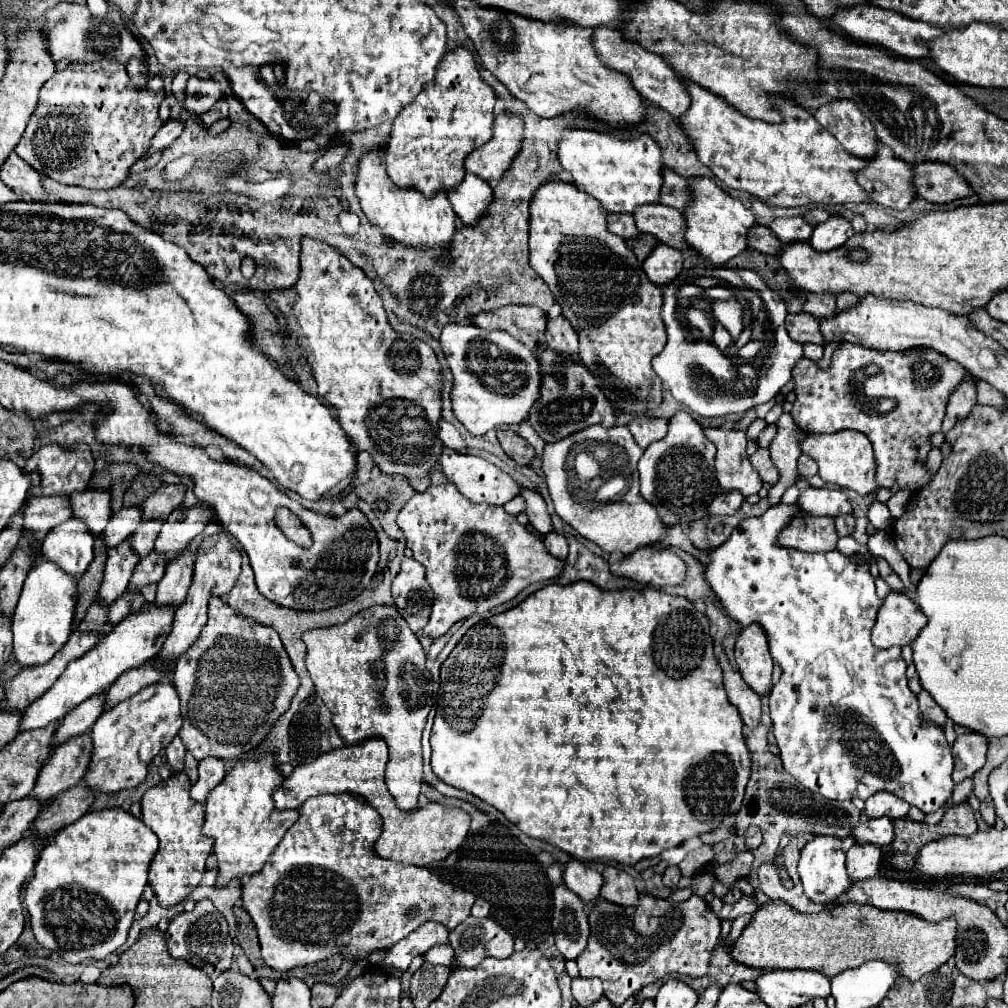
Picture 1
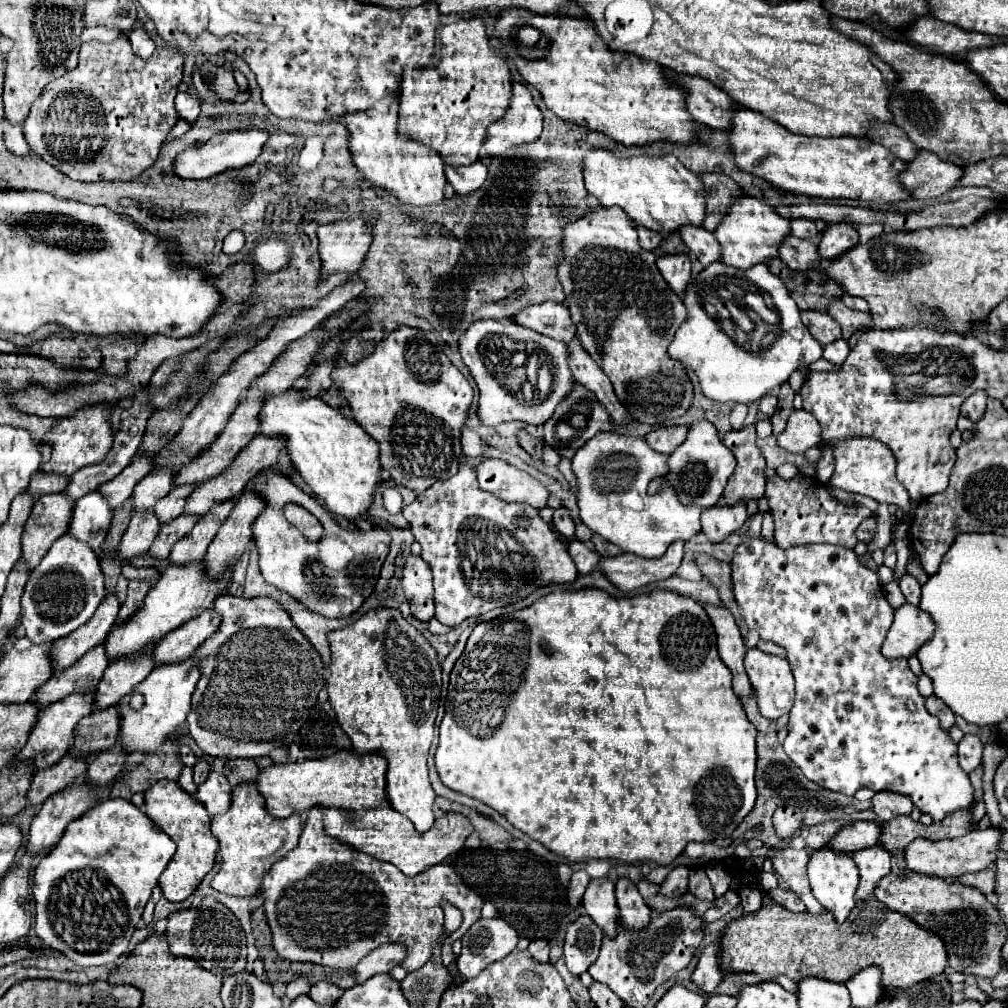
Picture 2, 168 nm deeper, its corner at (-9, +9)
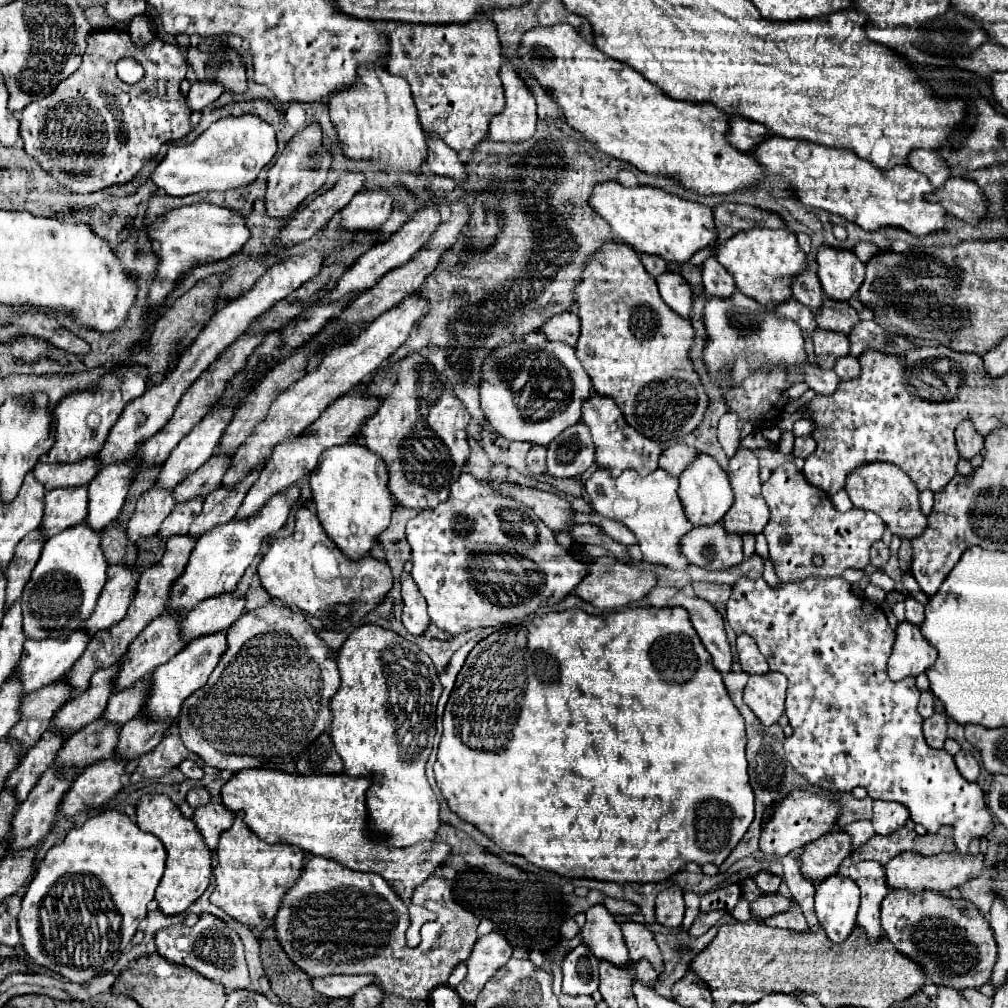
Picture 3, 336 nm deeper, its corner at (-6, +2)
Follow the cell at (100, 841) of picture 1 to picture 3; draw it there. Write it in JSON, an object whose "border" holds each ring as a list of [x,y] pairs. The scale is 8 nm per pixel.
{"border":[[[106,809],[86,819],[84,825],[70,829],[66,839],[60,845],[54,845],[40,861],[22,899],[18,927],[26,953],[38,965],[60,973],[74,983],[84,983],[110,971],[148,913],[146,905],[154,899],[154,891],[164,873],[164,861],[166,849],[162,841],[156,835],[142,831],[126,813]]]}

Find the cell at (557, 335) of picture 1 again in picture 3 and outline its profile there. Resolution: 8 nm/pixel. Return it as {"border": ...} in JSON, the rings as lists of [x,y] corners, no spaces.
{"border":[[[592,393],[584,403],[582,403],[582,421],[590,427],[594,445],[596,445],[596,463],[600,467],[612,469],[610,473],[616,477],[626,469],[634,469],[642,475],[654,471],[658,467],[658,457],[662,453],[662,447],[656,445],[654,441],[650,441],[648,437],[640,435],[636,429],[632,429],[622,411],[618,409],[618,405],[614,401],[610,401],[608,395],[600,395],[600,393]]]}

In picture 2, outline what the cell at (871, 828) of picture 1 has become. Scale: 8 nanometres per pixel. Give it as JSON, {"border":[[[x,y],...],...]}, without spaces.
{"border":[[[859,820],[841,828],[841,832],[827,846],[833,846],[833,850],[847,850],[849,854],[853,854],[857,850],[875,846],[879,836],[881,836],[881,828],[877,826],[877,822]]]}

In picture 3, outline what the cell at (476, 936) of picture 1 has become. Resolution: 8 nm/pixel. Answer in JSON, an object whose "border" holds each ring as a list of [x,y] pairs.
{"border":[[[492,931],[488,935],[478,937],[468,957],[468,975],[456,987],[456,993],[462,997],[462,1001],[466,1003],[476,1001],[486,981],[494,975],[496,969],[504,967],[510,957],[512,957],[512,947],[506,941],[506,937],[502,937],[502,933]]]}

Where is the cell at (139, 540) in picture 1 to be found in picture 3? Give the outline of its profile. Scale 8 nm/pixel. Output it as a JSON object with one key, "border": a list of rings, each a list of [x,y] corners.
{"border":[[[214,453],[210,457],[210,461],[206,461],[206,465],[202,465],[202,469],[198,469],[190,477],[186,477],[186,481],[182,481],[178,487],[174,487],[174,491],[172,491],[174,503],[182,505],[196,497],[208,497],[212,491],[218,489],[228,463],[230,463],[230,457]]]}

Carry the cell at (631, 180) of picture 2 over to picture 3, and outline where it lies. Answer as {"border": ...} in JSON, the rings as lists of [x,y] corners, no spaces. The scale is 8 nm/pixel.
{"border":[[[600,181],[592,189],[590,207],[610,223],[616,239],[632,245],[638,253],[654,253],[666,261],[684,263],[696,251],[716,243],[716,227],[710,207],[686,201],[658,187],[642,185],[628,189],[618,181]]]}

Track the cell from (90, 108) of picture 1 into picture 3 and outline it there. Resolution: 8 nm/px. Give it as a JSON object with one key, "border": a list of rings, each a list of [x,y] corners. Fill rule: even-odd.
{"border":[[[92,31],[88,37],[88,47],[82,57],[82,65],[76,73],[72,73],[66,81],[62,81],[56,91],[46,95],[40,101],[32,101],[20,117],[20,135],[24,139],[24,151],[34,157],[44,167],[44,157],[50,151],[58,153],[86,153],[86,155],[102,155],[100,167],[100,189],[128,183],[134,175],[144,167],[144,163],[154,159],[160,147],[166,141],[178,141],[186,137],[190,127],[190,111],[186,109],[186,97],[180,93],[180,83],[186,77],[186,55],[170,43],[160,39],[150,41],[146,49],[134,49],[130,35],[126,31]],[[124,57],[134,57],[144,67],[144,77],[140,83],[128,85],[118,79],[116,63]]]}

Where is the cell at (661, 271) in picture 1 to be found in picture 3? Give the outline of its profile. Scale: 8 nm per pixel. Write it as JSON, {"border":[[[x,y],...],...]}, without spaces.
{"border":[[[664,271],[656,277],[656,283],[658,283],[658,291],[660,291],[662,299],[666,301],[666,305],[672,311],[676,311],[678,315],[682,315],[684,319],[690,319],[692,289],[686,283],[686,279],[680,273]]]}

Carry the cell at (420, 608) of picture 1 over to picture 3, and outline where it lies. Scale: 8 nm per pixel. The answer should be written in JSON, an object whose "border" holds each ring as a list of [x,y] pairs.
{"border":[[[402,571],[400,583],[402,583],[402,601],[404,601],[402,623],[412,635],[422,635],[430,625],[430,617],[426,613],[426,599],[422,597],[422,593],[418,593],[420,589],[412,581],[410,573]]]}

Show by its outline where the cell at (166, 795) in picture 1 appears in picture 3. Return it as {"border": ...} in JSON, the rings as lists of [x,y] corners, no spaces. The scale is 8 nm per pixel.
{"border":[[[162,793],[142,795],[140,803],[136,805],[136,817],[140,829],[154,833],[168,851],[166,871],[156,889],[156,901],[166,915],[178,915],[186,911],[206,891],[212,877],[212,865],[210,865],[212,851],[206,849],[206,845],[202,843],[202,833],[198,833],[194,821],[186,819],[178,811],[178,807],[170,801],[168,795]]]}

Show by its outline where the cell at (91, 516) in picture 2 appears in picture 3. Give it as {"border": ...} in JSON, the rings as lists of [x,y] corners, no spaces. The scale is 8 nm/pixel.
{"border":[[[138,453],[126,465],[112,465],[106,473],[96,473],[88,483],[88,517],[86,523],[94,533],[102,533],[108,523],[112,523],[124,503],[128,493],[134,467],[138,463]]]}

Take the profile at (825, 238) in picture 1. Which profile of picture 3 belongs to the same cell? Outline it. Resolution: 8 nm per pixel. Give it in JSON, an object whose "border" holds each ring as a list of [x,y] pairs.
{"border":[[[820,245],[818,277],[830,299],[848,301],[864,281],[864,263],[852,249]]]}

